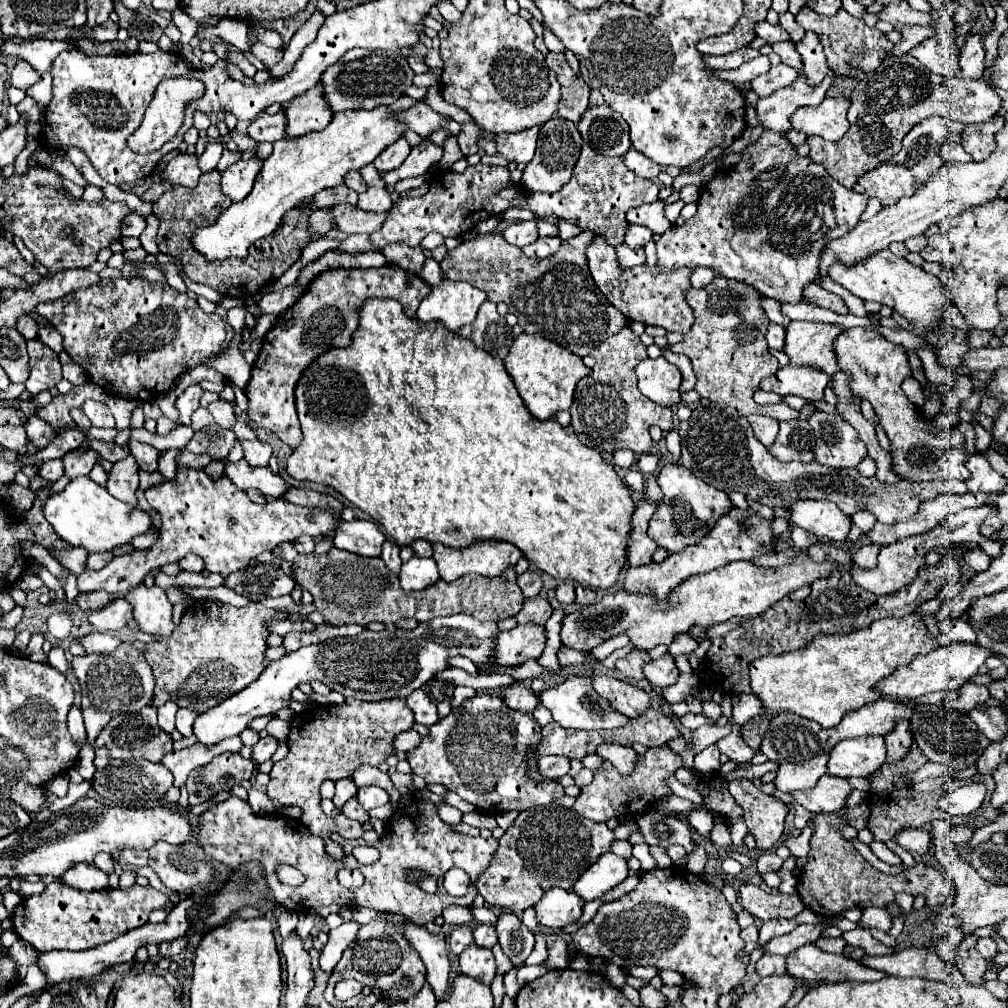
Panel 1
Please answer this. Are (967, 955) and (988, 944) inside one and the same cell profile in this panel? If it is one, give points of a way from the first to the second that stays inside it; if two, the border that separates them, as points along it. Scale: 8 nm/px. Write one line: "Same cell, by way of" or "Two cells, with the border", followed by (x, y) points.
Two cells, with the border (977, 939), (976, 951), (991, 964)

